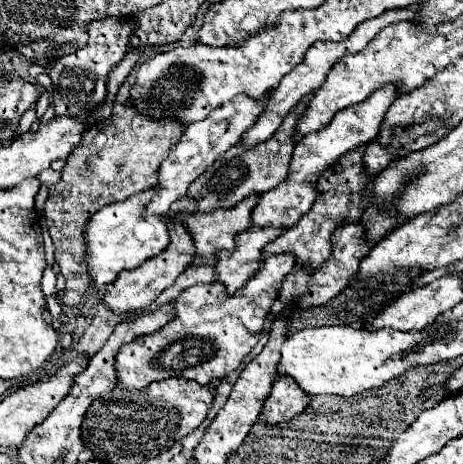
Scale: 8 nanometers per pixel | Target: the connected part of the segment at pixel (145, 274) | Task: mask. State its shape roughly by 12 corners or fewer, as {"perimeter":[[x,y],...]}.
{"perimeter":[[177,200],[167,224],[171,242],[155,258],[121,272],[103,296],[115,314],[149,308],[193,264],[195,248]]}

